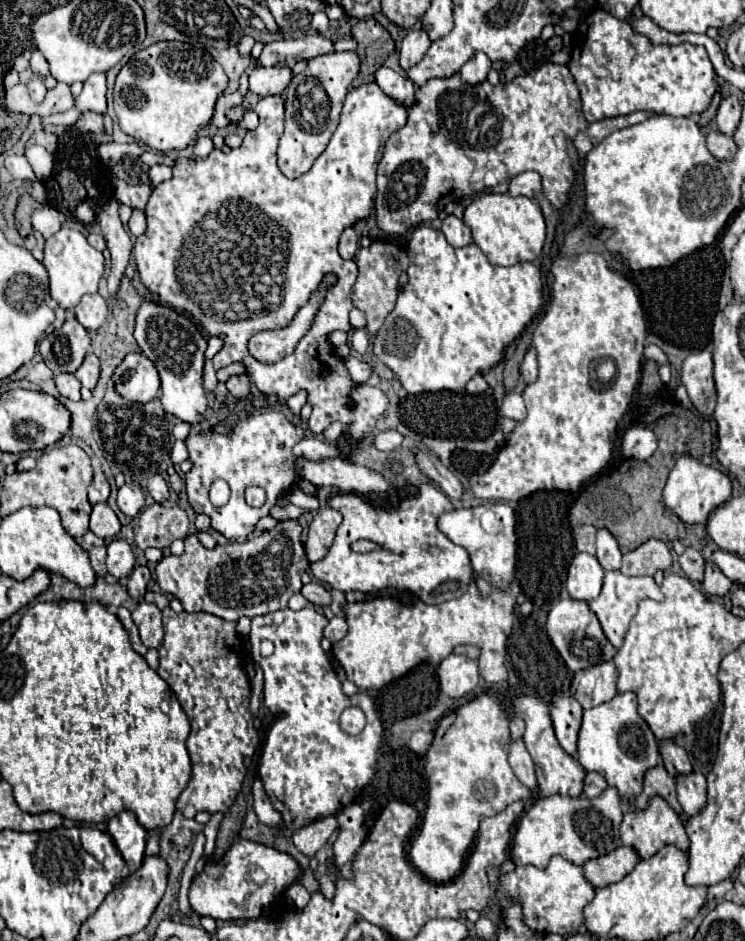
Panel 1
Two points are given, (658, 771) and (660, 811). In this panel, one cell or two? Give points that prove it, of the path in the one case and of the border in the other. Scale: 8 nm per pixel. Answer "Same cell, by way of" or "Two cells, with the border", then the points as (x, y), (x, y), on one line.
Two cells, with the border (631, 805), (638, 809), (645, 809), (647, 807), (648, 801), (653, 796), (662, 796), (680, 815), (683, 815)

